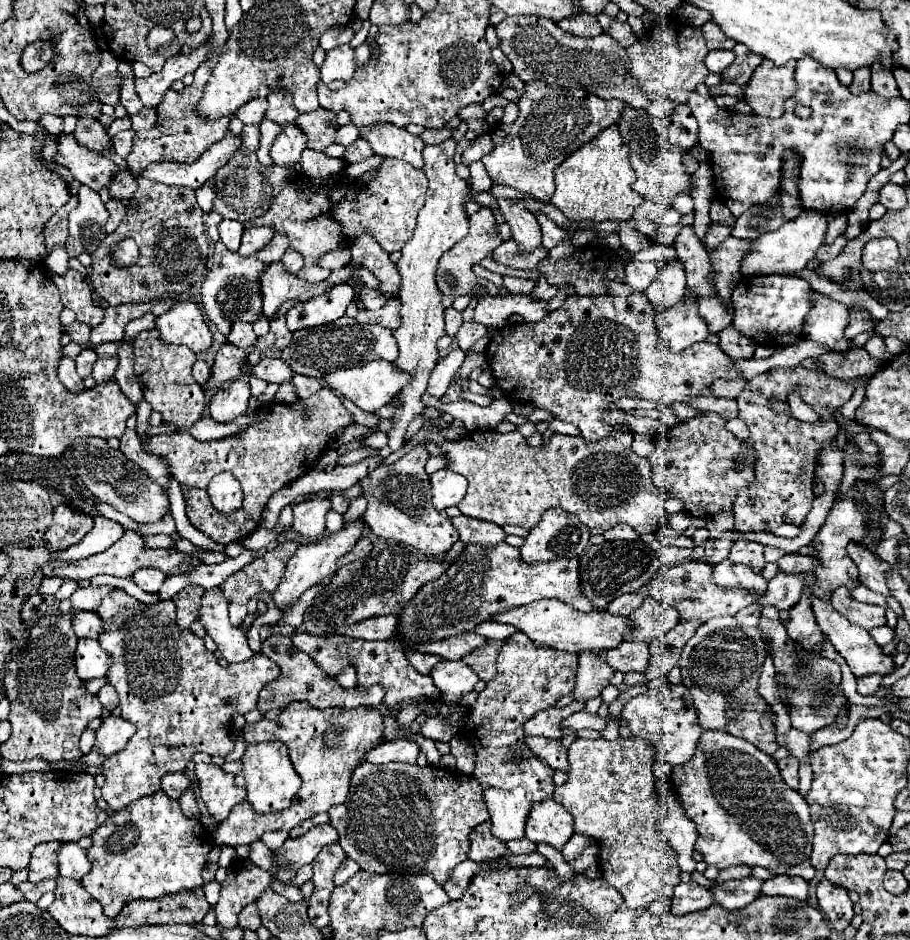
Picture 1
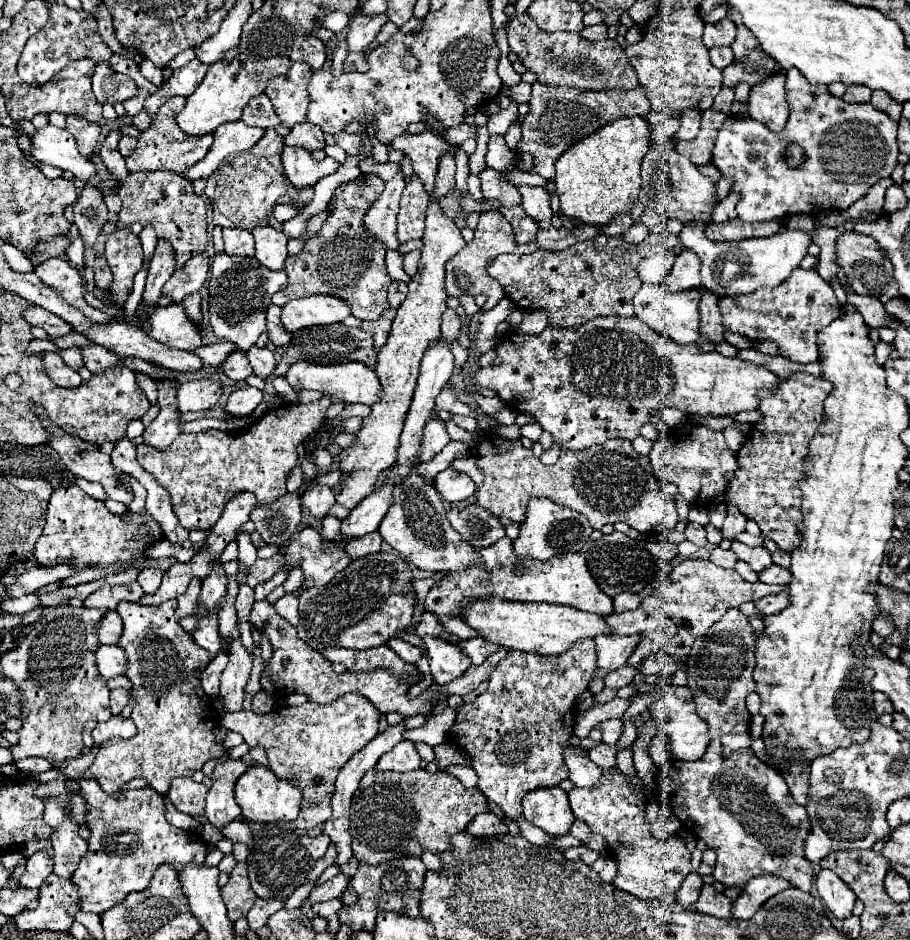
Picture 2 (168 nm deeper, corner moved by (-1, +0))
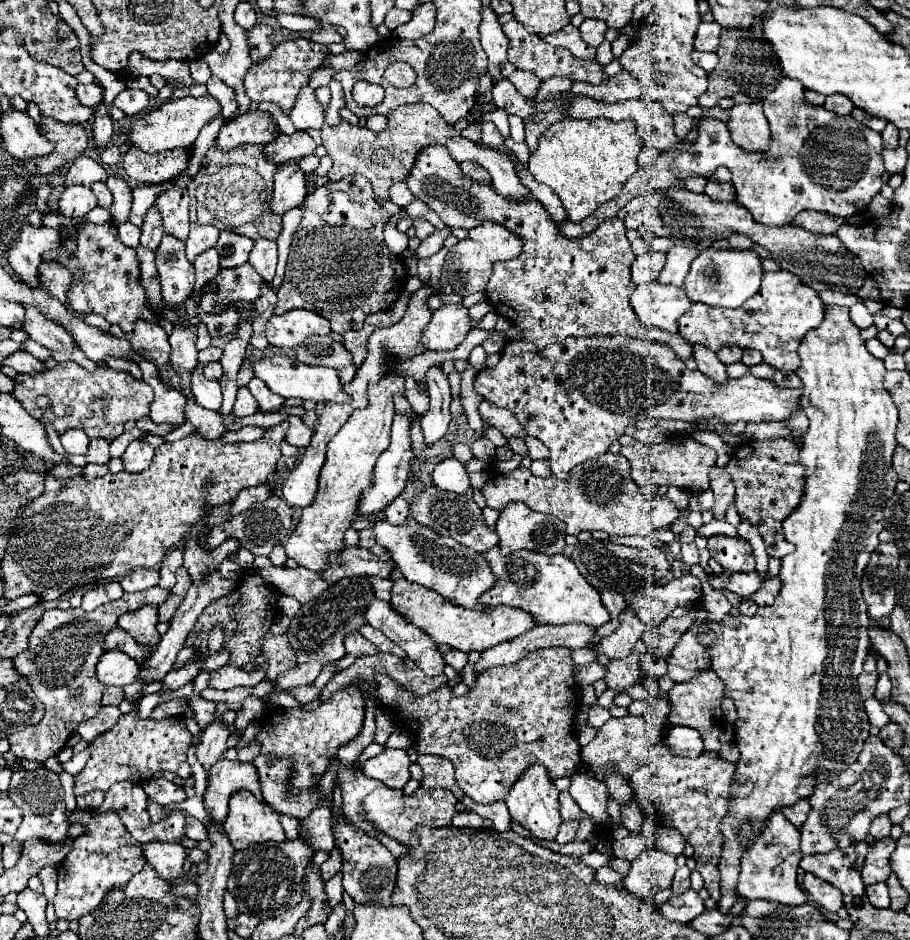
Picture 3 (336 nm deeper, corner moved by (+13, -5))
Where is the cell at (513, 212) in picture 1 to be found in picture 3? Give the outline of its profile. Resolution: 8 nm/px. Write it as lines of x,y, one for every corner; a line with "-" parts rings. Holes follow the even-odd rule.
461,162
459,166
461,166
465,178
469,178
469,180
473,180
473,182
477,182
477,184
491,184
489,172
487,172
485,168
481,168
481,166
473,164
473,162

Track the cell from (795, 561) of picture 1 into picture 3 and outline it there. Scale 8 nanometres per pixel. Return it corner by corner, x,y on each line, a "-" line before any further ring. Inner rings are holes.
747,572
747,574
733,574
729,584
725,586
727,590
735,592
737,596
749,596
753,592
757,592
763,586
765,578
759,572

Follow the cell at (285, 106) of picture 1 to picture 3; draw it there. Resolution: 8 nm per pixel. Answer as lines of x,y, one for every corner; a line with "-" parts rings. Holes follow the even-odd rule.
307,38
283,40
275,46
269,60
249,68
249,72
245,74
245,80
243,80
245,82
245,94
251,98
251,102
273,102
273,104
281,106
281,110
285,114
289,114
293,108
299,86
307,82
309,72
313,68
317,68
321,64
321,58
325,58
327,54
329,54
327,46
317,44
313,40
307,40

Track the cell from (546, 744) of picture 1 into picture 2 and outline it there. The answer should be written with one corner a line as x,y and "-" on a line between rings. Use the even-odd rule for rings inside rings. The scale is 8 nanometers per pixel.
567,747
563,751
565,763
569,767
569,779
577,785
577,787
595,787
599,783
599,777
603,775
603,769
597,767
587,753
583,753
577,747

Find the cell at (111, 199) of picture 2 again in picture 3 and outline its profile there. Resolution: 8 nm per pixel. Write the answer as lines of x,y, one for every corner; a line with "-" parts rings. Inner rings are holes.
95,182
95,184
91,186
91,190
93,190
93,194
97,196
97,204
99,204
101,208
109,210
111,204
113,204
113,196
111,196
109,188
107,188
103,182

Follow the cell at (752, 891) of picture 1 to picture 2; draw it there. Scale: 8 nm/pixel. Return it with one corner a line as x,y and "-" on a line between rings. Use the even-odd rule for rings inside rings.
703,885
699,901
695,901
695,911
709,913
709,915
721,917
721,919
729,919
729,915
731,915
731,899
725,897
723,893
715,891
713,885

